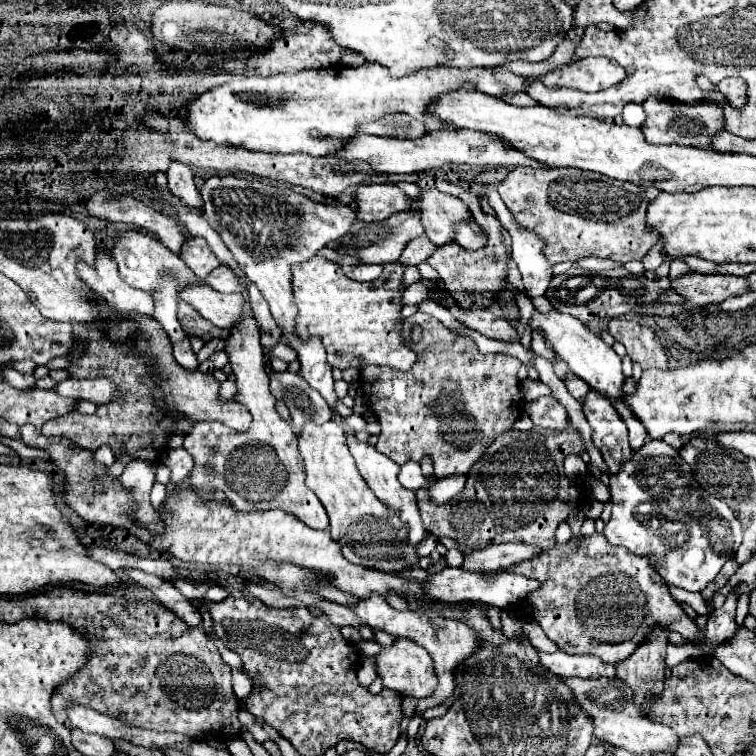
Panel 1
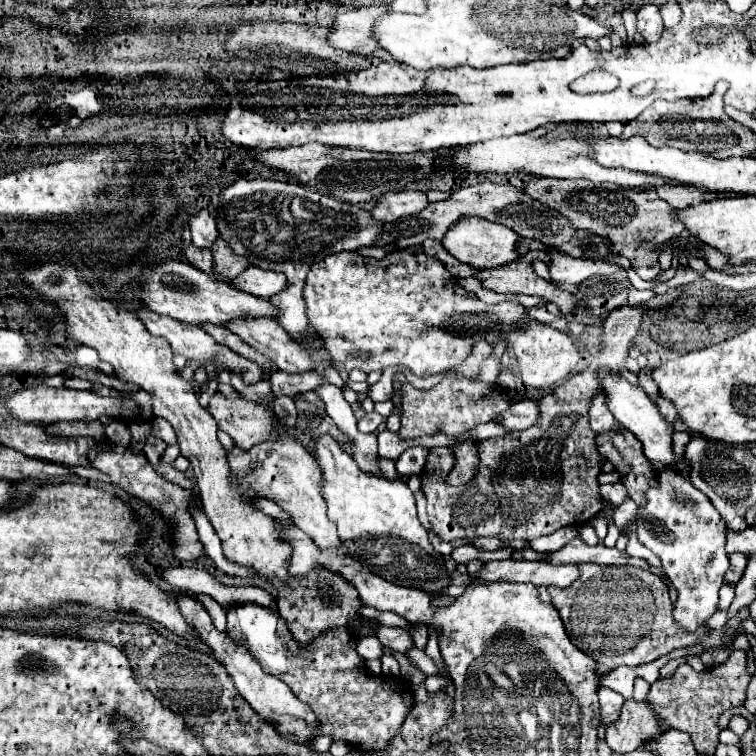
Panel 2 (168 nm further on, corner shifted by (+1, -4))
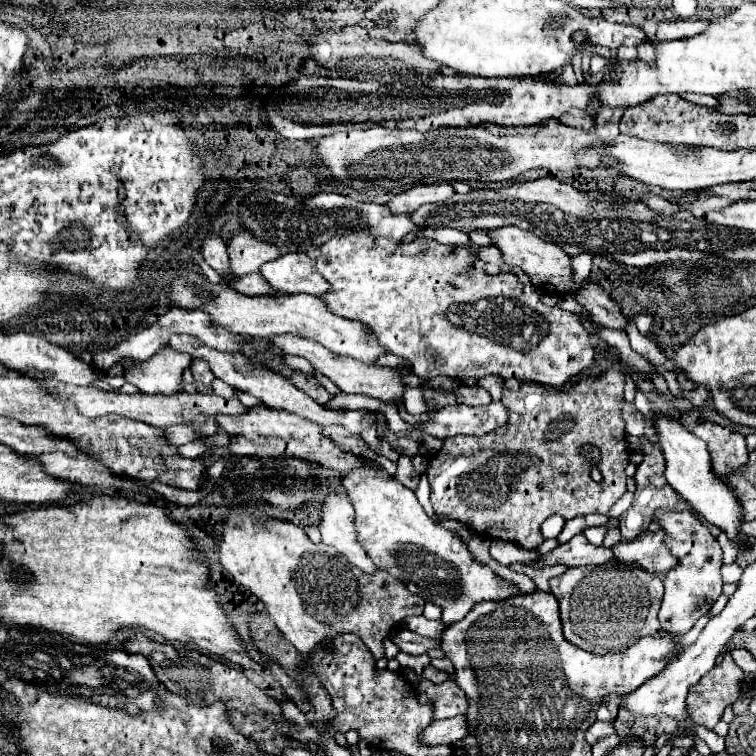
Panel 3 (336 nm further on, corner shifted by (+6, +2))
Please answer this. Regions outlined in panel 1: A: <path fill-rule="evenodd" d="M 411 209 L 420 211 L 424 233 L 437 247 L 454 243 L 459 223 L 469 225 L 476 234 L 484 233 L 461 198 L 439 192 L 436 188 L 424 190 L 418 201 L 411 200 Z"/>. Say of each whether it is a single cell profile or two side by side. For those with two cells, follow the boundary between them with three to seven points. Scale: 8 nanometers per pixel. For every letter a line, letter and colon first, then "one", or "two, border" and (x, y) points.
A: one

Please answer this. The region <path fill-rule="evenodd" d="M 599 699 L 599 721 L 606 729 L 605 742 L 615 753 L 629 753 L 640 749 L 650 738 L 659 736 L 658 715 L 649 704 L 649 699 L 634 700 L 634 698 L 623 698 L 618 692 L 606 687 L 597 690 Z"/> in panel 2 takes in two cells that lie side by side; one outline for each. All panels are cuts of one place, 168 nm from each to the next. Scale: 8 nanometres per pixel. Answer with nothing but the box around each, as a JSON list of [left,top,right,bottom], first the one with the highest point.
[[597,687,625,727],[605,698,659,753]]

